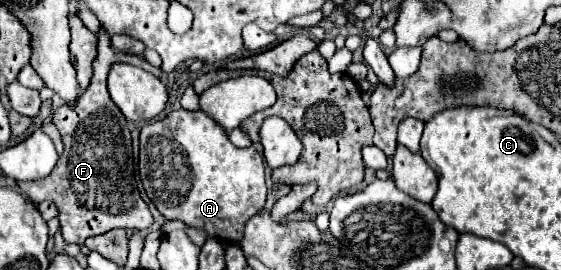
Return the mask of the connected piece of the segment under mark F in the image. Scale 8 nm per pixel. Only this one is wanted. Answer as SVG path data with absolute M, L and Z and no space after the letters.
M104 26L98 32L98 56L92 64L94 74L90 86L76 98L76 104L62 104L54 112L54 124L62 136L64 152L52 174L38 182L18 182L20 190L36 204L48 200L58 208L60 232L70 244L84 244L86 238L104 234L112 228L140 228L146 230L154 224L148 204L140 198L134 180L132 140L122 112L112 104L106 90L106 76L112 62L128 62L140 66L156 76L160 68L150 66L142 56L116 52L110 44L110 36Z

